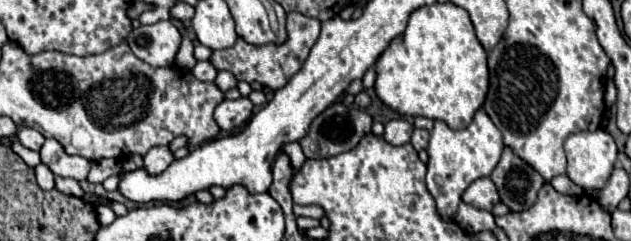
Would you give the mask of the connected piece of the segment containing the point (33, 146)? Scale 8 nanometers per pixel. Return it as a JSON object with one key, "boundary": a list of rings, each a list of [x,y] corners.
{"boundary":[[[20,128],[18,130],[18,138],[30,150],[40,150],[40,146],[44,144],[44,136],[34,128]]]}

